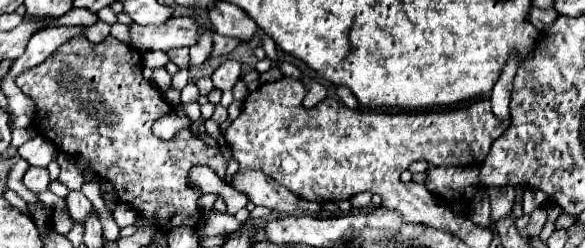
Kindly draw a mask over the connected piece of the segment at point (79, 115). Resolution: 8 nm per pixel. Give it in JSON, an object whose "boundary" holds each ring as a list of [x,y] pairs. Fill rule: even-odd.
{"boundary":[[[78,35],[76,39],[60,45],[58,51],[54,51],[44,63],[22,71],[16,79],[16,85],[36,103],[36,131],[50,139],[64,153],[84,157],[102,179],[114,183],[120,201],[130,203],[144,217],[156,215],[162,231],[172,231],[180,225],[196,227],[200,219],[196,201],[202,193],[190,185],[188,169],[192,165],[208,165],[218,173],[220,179],[224,179],[228,165],[218,147],[208,149],[208,143],[194,137],[190,129],[176,133],[172,141],[162,141],[152,133],[152,123],[166,115],[170,111],[170,105],[164,101],[162,93],[142,77],[140,51],[114,39],[112,35],[104,39],[104,43],[88,43],[84,35]]]}

